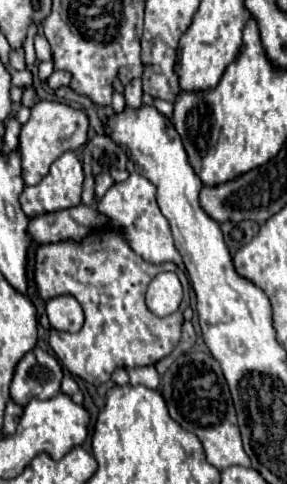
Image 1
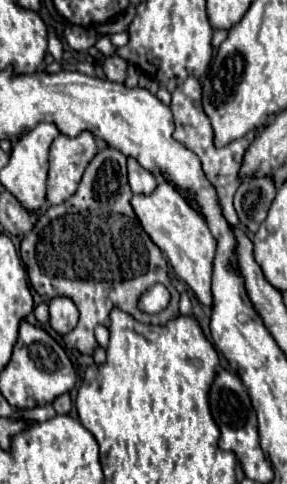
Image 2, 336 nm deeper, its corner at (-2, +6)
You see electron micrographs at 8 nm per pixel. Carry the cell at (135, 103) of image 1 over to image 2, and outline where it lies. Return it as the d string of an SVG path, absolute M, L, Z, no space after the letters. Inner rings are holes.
M110 56L102 62L104 74L110 82L124 82L126 80L126 60L122 60L120 56Z

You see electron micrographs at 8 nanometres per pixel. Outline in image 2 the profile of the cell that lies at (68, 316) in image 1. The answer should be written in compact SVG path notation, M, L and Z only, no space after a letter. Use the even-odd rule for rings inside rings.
M58 296L50 300L50 326L58 334L68 334L78 324L78 308L70 298Z

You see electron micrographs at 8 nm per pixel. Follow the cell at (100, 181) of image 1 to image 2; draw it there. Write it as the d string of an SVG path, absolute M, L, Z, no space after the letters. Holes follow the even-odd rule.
M128 158L128 182L134 194L144 194L144 196L152 194L158 186L156 176L150 170L142 168L134 158Z

